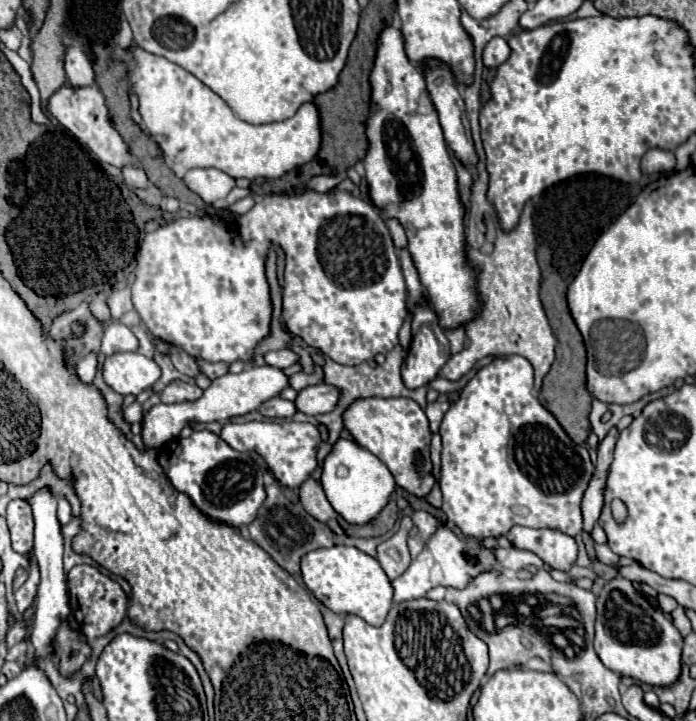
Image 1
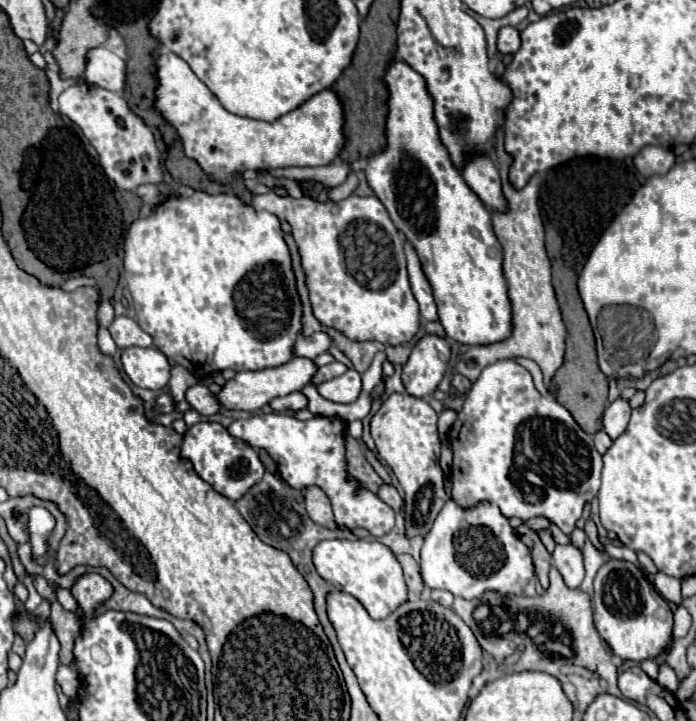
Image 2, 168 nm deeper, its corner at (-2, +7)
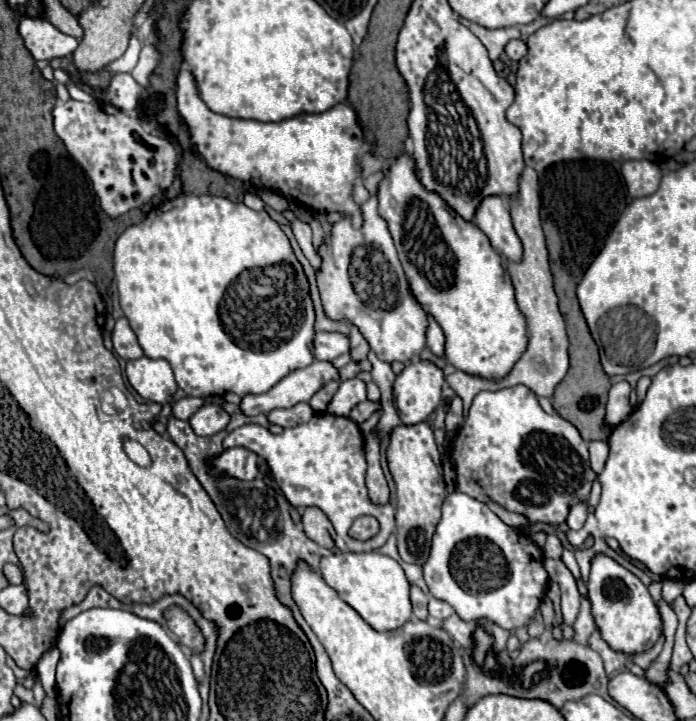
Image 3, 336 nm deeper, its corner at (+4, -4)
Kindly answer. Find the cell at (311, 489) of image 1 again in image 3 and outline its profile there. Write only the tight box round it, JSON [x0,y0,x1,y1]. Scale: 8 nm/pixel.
[302,506,336,550]

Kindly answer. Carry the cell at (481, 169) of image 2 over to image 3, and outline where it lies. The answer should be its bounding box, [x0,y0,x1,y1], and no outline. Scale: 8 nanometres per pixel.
[474,196,522,260]

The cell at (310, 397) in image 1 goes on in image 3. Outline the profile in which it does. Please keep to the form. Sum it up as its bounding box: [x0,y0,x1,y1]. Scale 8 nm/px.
[326,378,366,416]

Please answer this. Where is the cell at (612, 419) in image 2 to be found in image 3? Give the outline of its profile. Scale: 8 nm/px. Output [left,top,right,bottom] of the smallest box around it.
[604,382,632,426]

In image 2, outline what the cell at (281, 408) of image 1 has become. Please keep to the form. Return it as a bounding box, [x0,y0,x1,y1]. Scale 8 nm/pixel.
[270,393,308,411]

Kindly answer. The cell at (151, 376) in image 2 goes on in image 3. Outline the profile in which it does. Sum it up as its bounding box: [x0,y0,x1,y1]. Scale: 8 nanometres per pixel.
[126,356,176,404]

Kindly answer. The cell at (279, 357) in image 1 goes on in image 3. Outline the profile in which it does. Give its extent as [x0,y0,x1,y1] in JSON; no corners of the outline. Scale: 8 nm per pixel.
[312,332,350,360]

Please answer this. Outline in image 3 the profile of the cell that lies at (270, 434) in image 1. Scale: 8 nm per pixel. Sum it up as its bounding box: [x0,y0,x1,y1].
[224,414,394,552]

